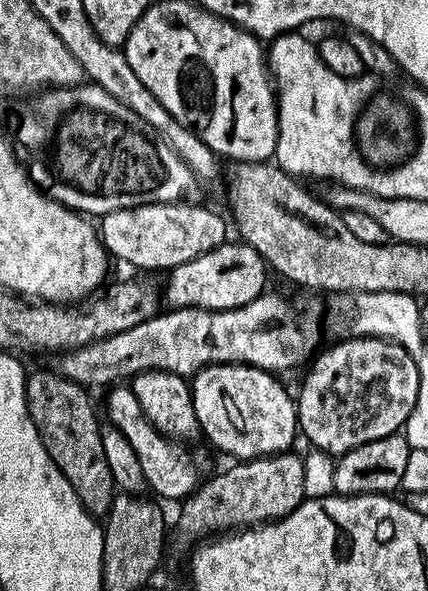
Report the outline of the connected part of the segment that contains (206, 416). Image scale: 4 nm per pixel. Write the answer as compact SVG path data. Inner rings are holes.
M225 364L222 366L204 366L197 374L191 375L190 385L192 388L192 399L194 400L194 416L198 416L198 424L200 425L200 434L208 437L218 449L224 454L229 454L232 460L247 460L249 458L265 458L271 454L283 454L289 449L288 446L295 438L298 438L297 427L297 403L294 401L293 395L288 395L288 390L279 382L275 373L267 370L260 370L257 366L241 366L239 364Z

